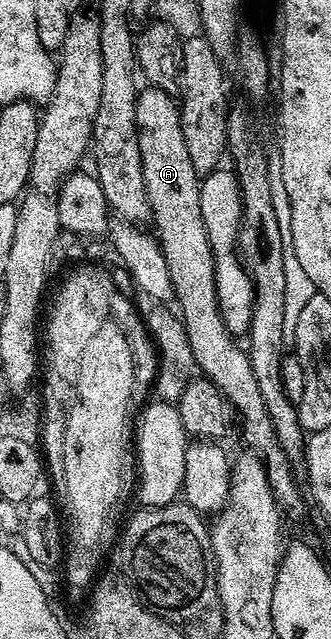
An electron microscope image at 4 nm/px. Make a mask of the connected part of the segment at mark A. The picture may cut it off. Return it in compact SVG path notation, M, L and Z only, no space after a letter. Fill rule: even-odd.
M147 85L140 90L137 101L137 141L141 145L141 169L145 173L145 193L149 197L151 219L155 223L159 247L163 250L165 261L169 265L171 277L170 288L175 291L175 299L179 302L185 333L189 337L189 345L193 345L193 357L196 368L221 392L228 404L239 414L243 422L243 439L250 450L263 461L267 471L269 485L273 489L273 497L280 508L300 506L301 487L295 482L295 470L285 457L281 445L277 441L277 433L273 433L273 421L269 421L269 413L265 409L265 401L261 401L261 393L257 390L257 377L253 373L253 365L249 361L246 350L237 344L236 336L229 328L219 312L217 301L217 281L215 280L215 255L211 252L209 237L205 229L205 217L201 217L201 193L199 184L201 176L193 169L193 161L189 161L189 152L185 146L185 133L181 133L181 117L179 103L170 91Z

